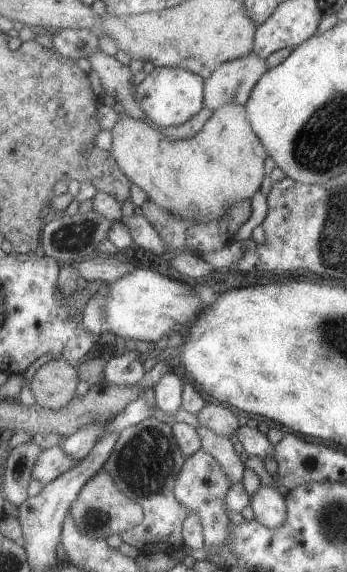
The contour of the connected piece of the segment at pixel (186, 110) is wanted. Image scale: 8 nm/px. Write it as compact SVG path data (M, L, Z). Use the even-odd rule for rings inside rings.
M156 66L138 86L139 100L144 113L159 127L182 125L190 118L194 118L202 107L206 107L202 105L202 97L205 93L203 76L190 70L170 66Z

